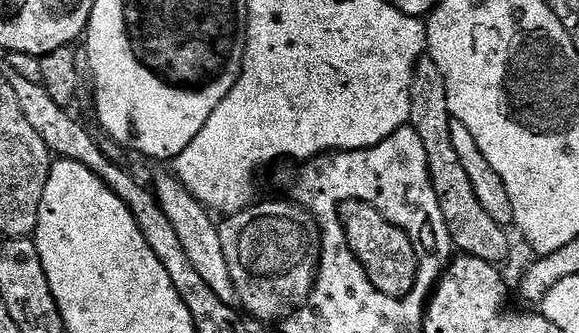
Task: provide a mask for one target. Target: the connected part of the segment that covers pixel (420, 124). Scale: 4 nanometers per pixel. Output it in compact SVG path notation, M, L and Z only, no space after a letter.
M429 56L420 58L415 66L409 92L409 116L410 126L415 129L417 136L421 136L421 144L425 144L433 192L437 192L437 204L441 204L441 216L445 216L445 228L449 228L452 247L460 255L471 254L486 262L503 264L511 254L508 231L499 226L497 220L492 220L485 208L481 208L481 200L477 200L477 192L473 192L473 184L469 184L469 172L465 172L461 159L453 148L453 119L445 92L445 76L441 76L441 68L437 68L437 64Z

